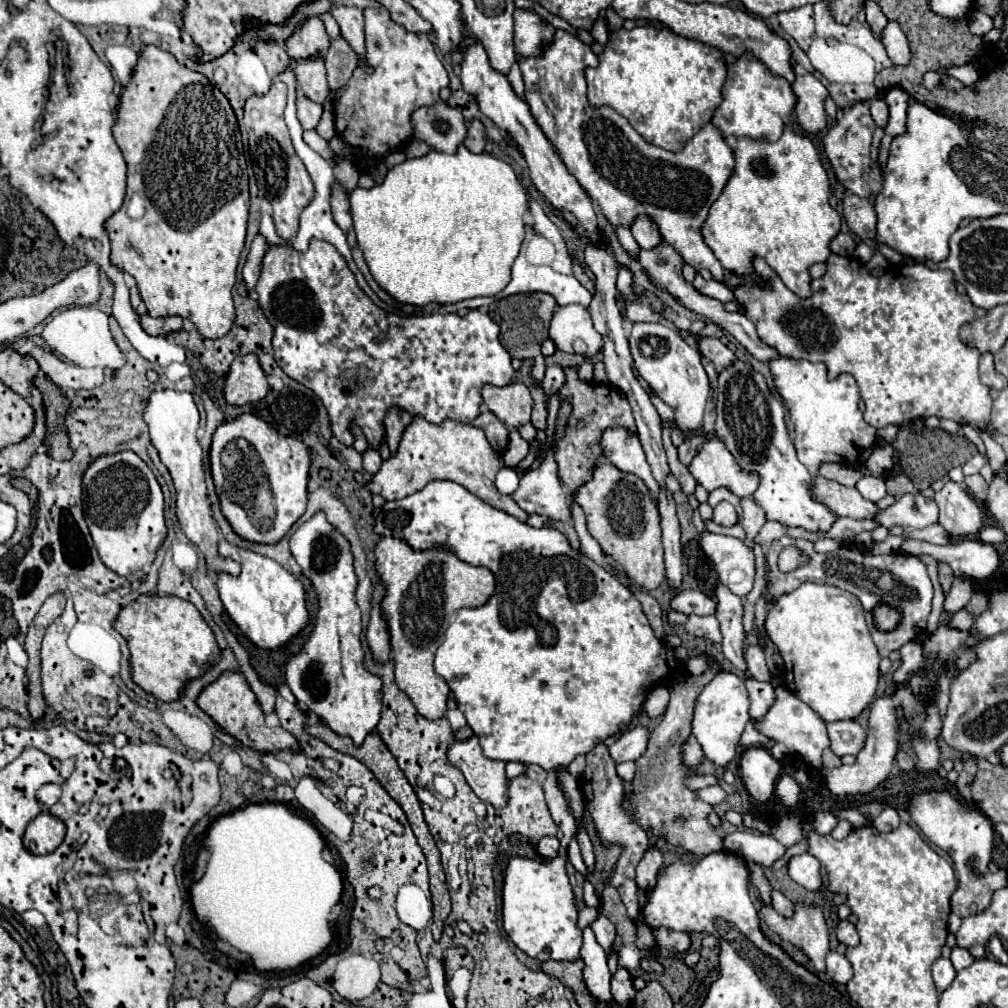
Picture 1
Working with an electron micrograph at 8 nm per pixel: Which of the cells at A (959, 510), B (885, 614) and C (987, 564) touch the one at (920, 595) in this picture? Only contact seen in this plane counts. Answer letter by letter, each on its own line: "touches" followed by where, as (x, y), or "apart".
A: apart
B: touches (891, 607)
C: touches (909, 553)

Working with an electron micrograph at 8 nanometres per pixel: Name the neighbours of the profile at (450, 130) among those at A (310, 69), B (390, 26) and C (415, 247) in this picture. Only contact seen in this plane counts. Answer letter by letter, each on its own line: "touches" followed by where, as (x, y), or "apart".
A: apart
B: touches (418, 109)
C: touches (445, 152)

